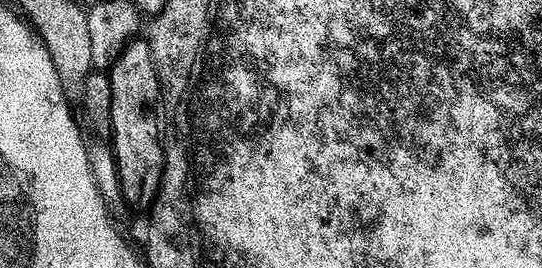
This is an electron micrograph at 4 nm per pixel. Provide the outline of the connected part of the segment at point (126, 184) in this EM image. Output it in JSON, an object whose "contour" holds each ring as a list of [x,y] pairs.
{"contour":[[[137,38],[122,50],[122,54],[112,63],[110,69],[110,86],[112,87],[110,145],[116,155],[121,194],[125,203],[133,209],[147,209],[156,199],[160,190],[160,179],[164,177],[162,120],[158,115],[162,93],[147,39]]]}

